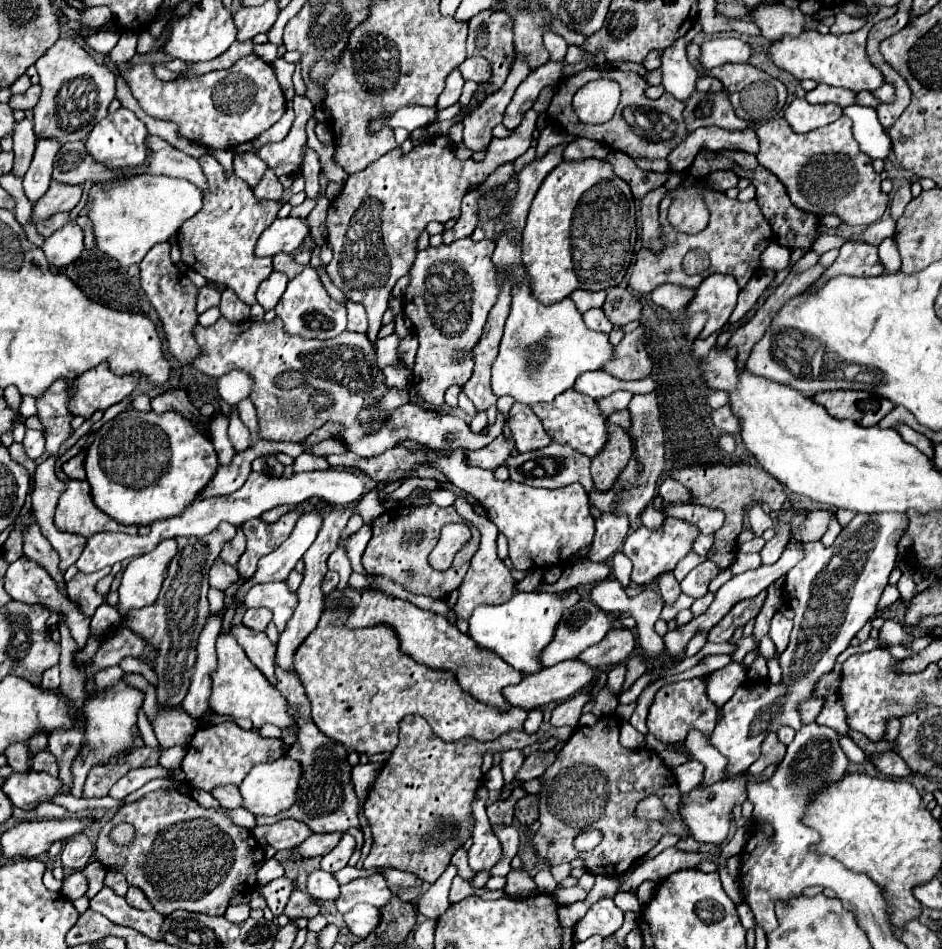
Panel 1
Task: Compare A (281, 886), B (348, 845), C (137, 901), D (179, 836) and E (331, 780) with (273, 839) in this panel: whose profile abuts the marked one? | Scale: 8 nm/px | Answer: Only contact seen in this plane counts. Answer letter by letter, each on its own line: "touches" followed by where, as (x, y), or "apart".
A: apart
B: apart
C: apart
D: touches (253, 835)
E: touches (301, 821)

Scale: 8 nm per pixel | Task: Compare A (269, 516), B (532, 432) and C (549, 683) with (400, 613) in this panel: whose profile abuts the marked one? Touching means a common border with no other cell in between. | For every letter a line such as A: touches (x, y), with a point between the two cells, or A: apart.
A: apart
B: apart
C: touches (509, 685)

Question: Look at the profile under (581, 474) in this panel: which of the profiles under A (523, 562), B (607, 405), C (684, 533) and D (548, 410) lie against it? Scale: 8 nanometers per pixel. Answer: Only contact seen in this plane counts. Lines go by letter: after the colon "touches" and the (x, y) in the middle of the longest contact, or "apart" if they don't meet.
A: touches (549, 488)
B: apart
C: apart
D: touches (572, 448)

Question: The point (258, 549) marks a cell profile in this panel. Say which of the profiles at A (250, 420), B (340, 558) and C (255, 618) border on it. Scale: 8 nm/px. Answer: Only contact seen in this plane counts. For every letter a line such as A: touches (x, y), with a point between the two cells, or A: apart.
A: apart
B: apart
C: apart

